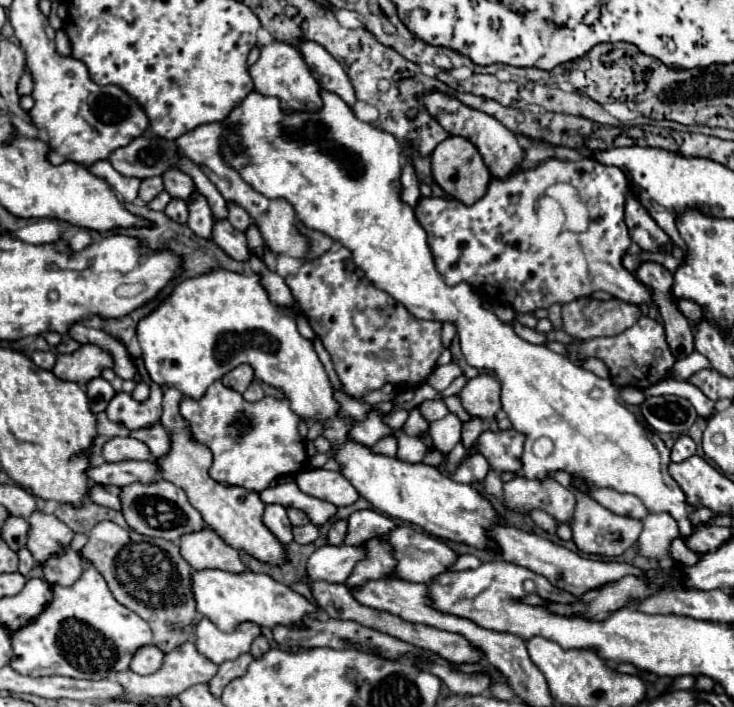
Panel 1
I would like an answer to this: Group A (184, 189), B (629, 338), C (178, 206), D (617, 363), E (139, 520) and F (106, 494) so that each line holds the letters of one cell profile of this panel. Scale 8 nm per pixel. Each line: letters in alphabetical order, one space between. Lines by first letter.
A
B D
C
E
F

